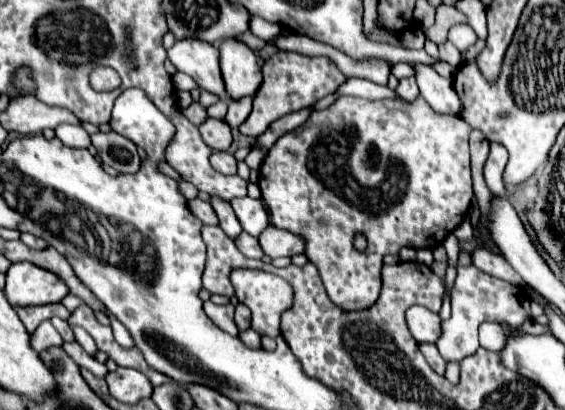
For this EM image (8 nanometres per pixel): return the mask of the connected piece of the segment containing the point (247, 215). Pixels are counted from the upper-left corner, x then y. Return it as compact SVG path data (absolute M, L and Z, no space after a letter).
M245 196L241 200L231 200L231 206L233 206L243 230L249 232L251 236L259 236L269 226L269 216L267 216L267 210L263 208L261 200L253 200L253 198Z

